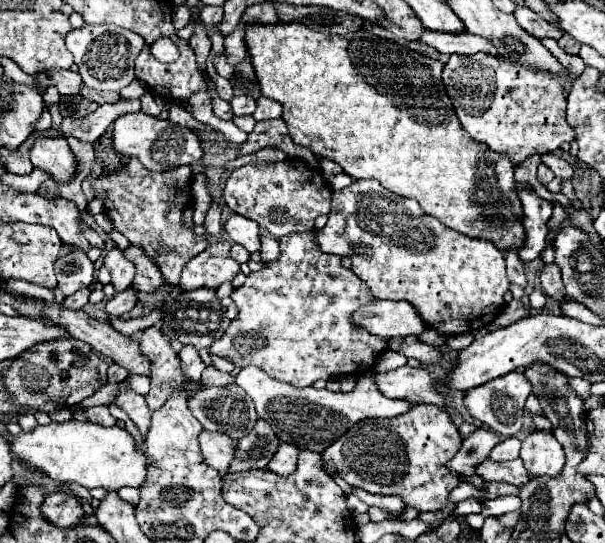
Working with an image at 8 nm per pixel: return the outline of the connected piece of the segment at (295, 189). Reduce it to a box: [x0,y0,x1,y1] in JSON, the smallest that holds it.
[223,159,331,237]

